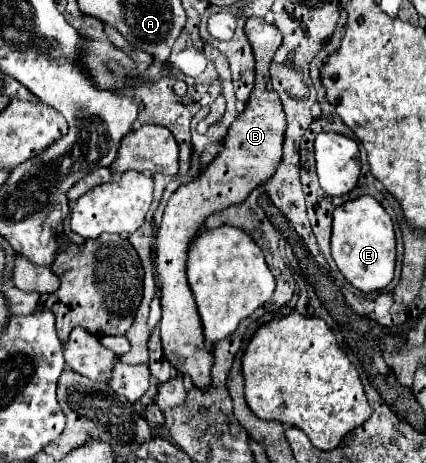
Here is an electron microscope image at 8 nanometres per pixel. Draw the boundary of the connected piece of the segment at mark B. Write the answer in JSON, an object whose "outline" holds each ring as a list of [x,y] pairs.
{"outline":[[[251,16],[245,24],[247,38],[255,52],[255,88],[247,100],[245,110],[235,118],[231,124],[221,152],[209,162],[201,174],[181,184],[173,196],[169,198],[163,220],[155,232],[155,272],[159,280],[159,298],[161,298],[161,344],[167,360],[171,366],[175,366],[181,374],[189,374],[193,384],[201,390],[205,390],[211,384],[209,370],[213,366],[213,354],[205,348],[203,330],[199,312],[195,312],[195,298],[191,296],[191,288],[187,284],[185,276],[185,260],[187,260],[187,248],[195,232],[203,226],[207,216],[225,210],[233,204],[243,202],[257,186],[265,184],[271,174],[275,174],[275,168],[279,166],[279,160],[283,156],[283,136],[285,136],[285,112],[281,108],[281,100],[271,88],[271,76],[269,66],[273,60],[273,54],[277,52],[283,36],[273,26],[267,24],[263,18]]]}

